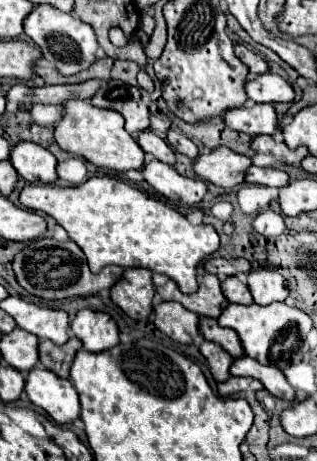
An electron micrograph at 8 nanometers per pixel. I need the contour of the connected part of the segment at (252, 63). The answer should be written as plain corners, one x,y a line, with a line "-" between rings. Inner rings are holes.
237,44
235,46
235,56
249,68
249,72
251,74
265,74
265,72
269,72
269,64
261,58
261,56
257,56
253,50
249,50
247,46
243,46
243,44

